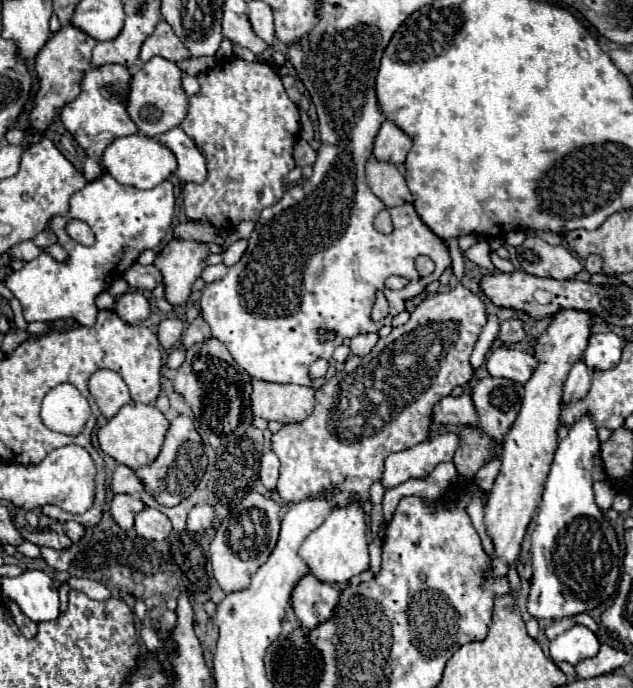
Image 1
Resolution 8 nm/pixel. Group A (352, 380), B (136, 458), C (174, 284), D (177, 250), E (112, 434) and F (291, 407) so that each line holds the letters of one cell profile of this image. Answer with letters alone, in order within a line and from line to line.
A
B E
C D
F

